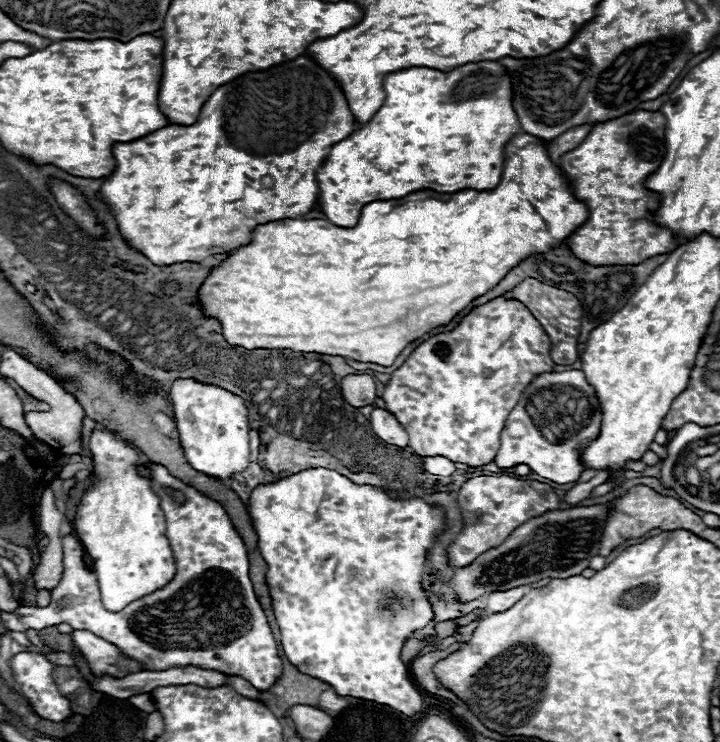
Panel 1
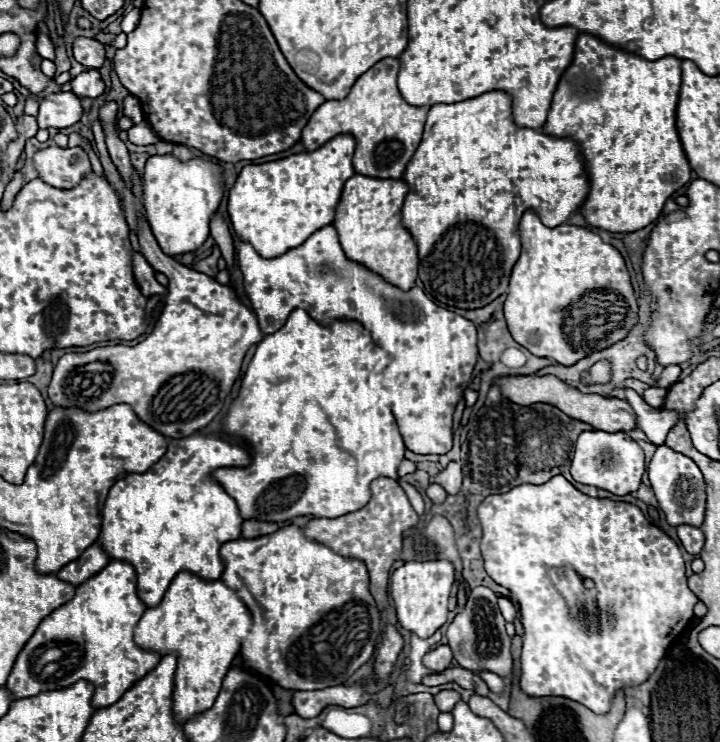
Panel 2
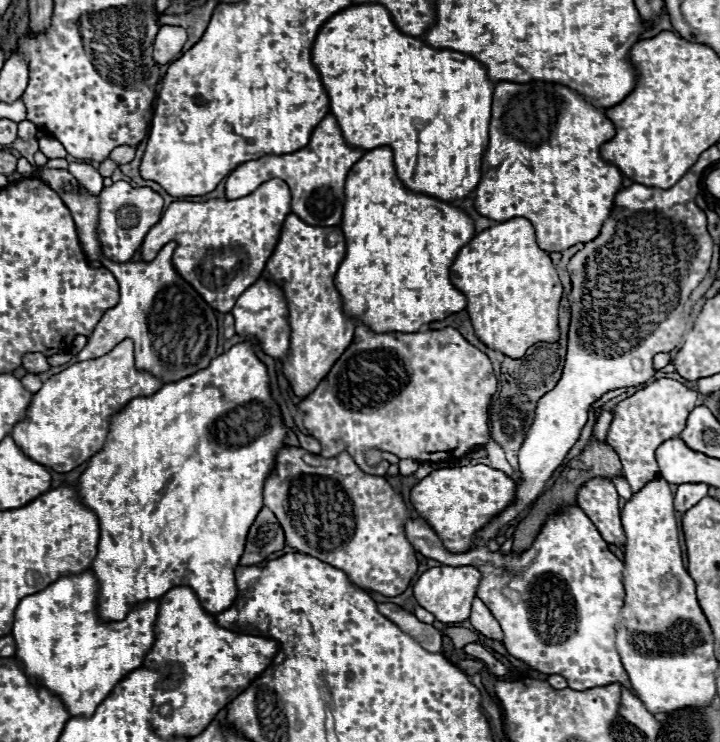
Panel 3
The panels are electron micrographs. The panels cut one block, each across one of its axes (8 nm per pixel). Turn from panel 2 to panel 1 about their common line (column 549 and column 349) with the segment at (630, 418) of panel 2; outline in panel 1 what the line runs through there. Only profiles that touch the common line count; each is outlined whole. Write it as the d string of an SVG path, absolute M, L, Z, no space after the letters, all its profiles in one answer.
M368 374L346 376L340 386L342 386L344 400L348 400L348 404L356 408L374 404L376 400L376 384L374 384L374 378Z

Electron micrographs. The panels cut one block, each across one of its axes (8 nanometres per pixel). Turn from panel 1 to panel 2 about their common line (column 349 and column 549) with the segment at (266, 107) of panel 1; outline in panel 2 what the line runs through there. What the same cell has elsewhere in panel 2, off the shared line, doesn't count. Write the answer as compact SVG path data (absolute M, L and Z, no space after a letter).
M578 36L574 58L558 80L542 132L554 138L572 138L578 142L590 180L590 192L580 204L580 212L590 228L636 232L652 224L660 216L666 200L690 180L690 166L676 132L680 62L682 60L674 56L644 60L636 54L604 44L596 36Z

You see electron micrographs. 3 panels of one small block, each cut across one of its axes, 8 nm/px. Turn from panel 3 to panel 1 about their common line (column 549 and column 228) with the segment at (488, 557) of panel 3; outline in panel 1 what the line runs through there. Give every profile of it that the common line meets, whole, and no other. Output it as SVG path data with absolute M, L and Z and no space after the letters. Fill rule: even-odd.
M152 464L152 486L160 496L160 508L166 516L166 536L176 560L176 574L164 588L142 596L120 612L108 612L100 600L96 574L84 564L86 551L76 536L70 534L62 538L64 578L52 590L52 602L46 608L20 606L22 620L4 612L2 620L6 628L42 630L70 624L76 630L88 630L116 644L126 656L144 662L148 670L198 666L240 676L254 688L268 690L280 678L282 660L270 624L252 590L244 542L220 504L176 480L160 464ZM166 488L180 490L186 502L176 504Z

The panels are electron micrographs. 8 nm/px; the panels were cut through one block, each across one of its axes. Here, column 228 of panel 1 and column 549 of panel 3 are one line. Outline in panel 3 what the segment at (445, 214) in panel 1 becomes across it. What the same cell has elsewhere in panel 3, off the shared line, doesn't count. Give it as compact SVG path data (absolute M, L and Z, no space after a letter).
M512 218L500 222L478 236L474 236L456 256L450 268L452 284L466 294L468 314L472 318L478 338L492 350L498 350L510 358L524 356L526 350L536 342L556 342L560 338L558 308L562 298L562 284L550 254L536 244L536 230L526 218Z

